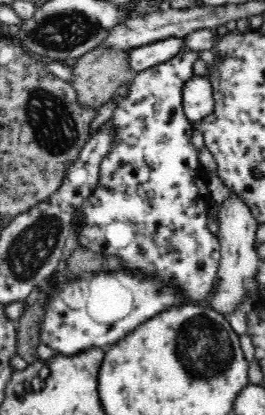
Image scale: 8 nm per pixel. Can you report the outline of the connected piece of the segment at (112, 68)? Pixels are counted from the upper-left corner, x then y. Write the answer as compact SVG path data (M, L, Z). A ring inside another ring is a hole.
M98 46L84 56L78 58L76 64L71 67L73 75L69 82L76 91L77 101L88 108L100 108L109 102L117 88L134 80L136 72L130 70L128 57L130 51L114 51L112 47Z

